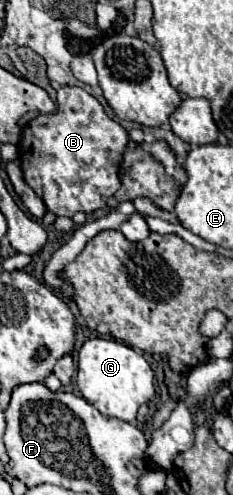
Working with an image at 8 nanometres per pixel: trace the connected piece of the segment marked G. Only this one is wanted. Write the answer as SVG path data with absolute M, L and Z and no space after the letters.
M91 338L79 350L77 388L103 416L123 422L135 422L139 406L147 404L155 396L153 370L147 360L131 346L105 338Z

